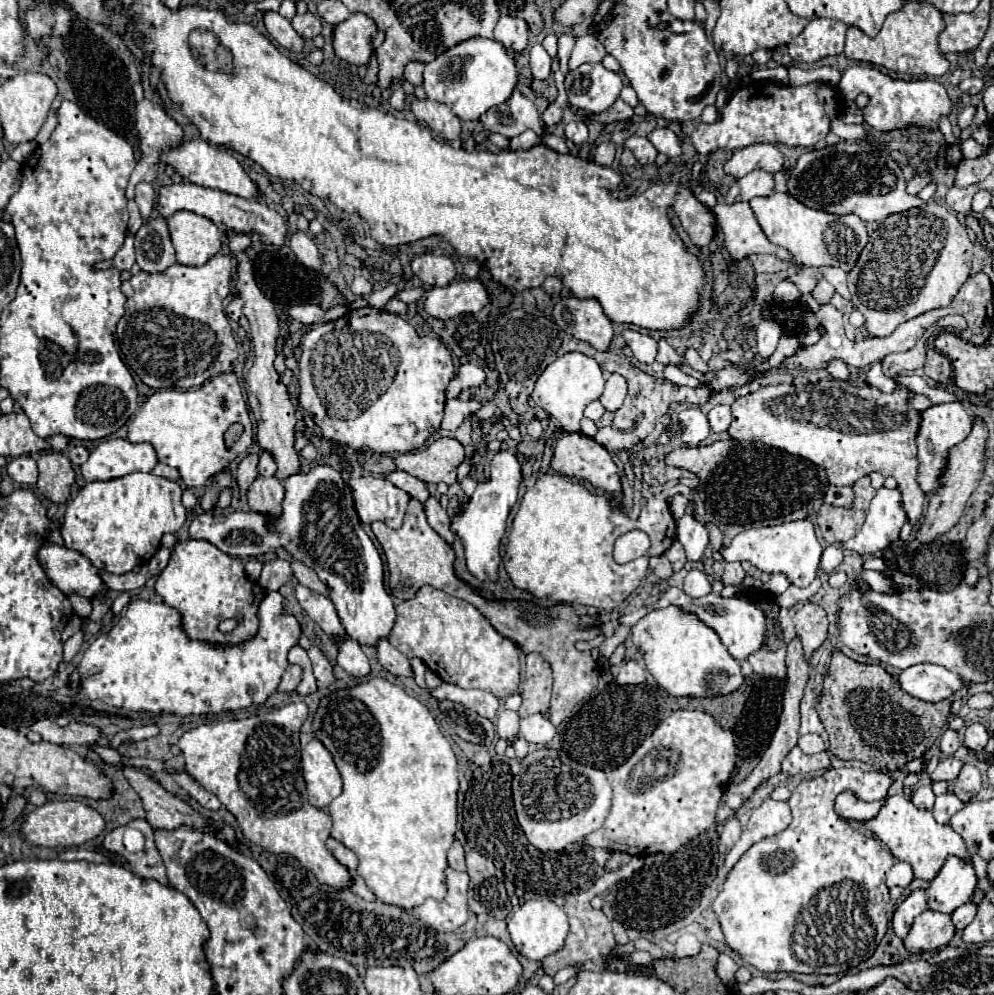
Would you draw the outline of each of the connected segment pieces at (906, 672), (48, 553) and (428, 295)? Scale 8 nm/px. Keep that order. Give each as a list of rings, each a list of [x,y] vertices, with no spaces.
[[[933,663],[911,665],[903,669],[899,675],[893,675],[893,679],[899,681],[905,693],[927,703],[949,699],[955,691],[963,687],[963,681],[957,673],[951,673],[945,667]]]
[[[43,545],[39,551],[39,561],[47,571],[47,577],[65,595],[83,595],[91,599],[107,589],[99,569],[77,551],[59,545]]]
[[[461,279],[445,287],[427,289],[421,301],[431,317],[453,319],[463,313],[481,311],[489,303],[489,295],[479,279]]]

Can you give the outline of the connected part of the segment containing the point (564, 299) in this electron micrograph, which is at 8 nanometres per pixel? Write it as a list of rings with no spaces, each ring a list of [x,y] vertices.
[[[563,293],[553,307],[553,319],[565,333],[591,343],[599,351],[605,351],[611,343],[613,323],[597,299],[579,299]]]

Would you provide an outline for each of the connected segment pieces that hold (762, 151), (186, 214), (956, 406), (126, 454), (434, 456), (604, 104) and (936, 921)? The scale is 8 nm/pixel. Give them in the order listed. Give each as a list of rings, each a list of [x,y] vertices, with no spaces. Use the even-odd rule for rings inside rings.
[[[753,143],[737,149],[731,159],[723,165],[723,171],[733,177],[743,177],[753,169],[765,169],[777,173],[783,169],[783,155],[773,143]]]
[[[177,211],[167,217],[177,261],[183,265],[203,265],[223,245],[223,231],[211,219],[191,211]]]
[[[959,401],[931,405],[919,415],[921,415],[921,423],[915,437],[917,461],[919,461],[917,483],[925,493],[931,493],[935,489],[935,479],[939,479],[939,467],[943,467],[943,455],[947,455],[947,447],[953,447],[955,443],[959,443],[959,439],[967,437],[967,431],[971,431],[971,417],[967,415],[965,407]]]
[[[103,439],[81,465],[85,481],[107,481],[133,471],[149,473],[157,465],[151,443],[131,443],[127,439]]]
[[[439,437],[429,447],[409,451],[395,457],[397,469],[425,483],[455,483],[455,469],[465,457],[465,449],[457,439]]]
[[[583,63],[567,71],[565,89],[571,105],[597,115],[615,103],[623,89],[623,81],[601,63]]]
[[[925,909],[915,917],[909,935],[905,937],[905,947],[913,953],[921,951],[939,951],[943,949],[955,935],[955,925],[951,915]]]

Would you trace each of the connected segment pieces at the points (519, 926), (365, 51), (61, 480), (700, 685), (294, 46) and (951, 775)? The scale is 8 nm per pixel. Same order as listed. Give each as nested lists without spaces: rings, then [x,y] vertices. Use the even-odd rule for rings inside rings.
[[[537,899],[537,901],[525,901],[509,919],[507,923],[511,939],[515,949],[533,959],[533,961],[541,961],[547,955],[559,951],[559,947],[563,945],[563,939],[567,937],[567,915],[561,907],[557,907],[551,899]]]
[[[353,13],[349,19],[335,27],[333,33],[335,55],[353,65],[367,65],[373,53],[375,35],[377,35],[375,21],[363,13]]]
[[[43,453],[37,465],[39,491],[53,503],[65,503],[71,495],[71,485],[75,483],[75,471],[69,457],[63,453]]]
[[[669,605],[653,609],[637,625],[631,627],[633,643],[643,651],[643,659],[651,675],[669,695],[675,697],[715,697],[729,695],[741,687],[743,675],[719,635],[705,625],[695,613]]]
[[[263,13],[263,21],[265,21],[265,27],[269,31],[269,35],[279,43],[283,45],[285,49],[289,49],[291,53],[303,53],[305,49],[305,41],[303,37],[293,29],[291,21],[287,21],[285,17],[281,17],[279,13]]]
[[[945,757],[939,761],[937,769],[929,777],[931,777],[931,781],[953,781],[959,775],[961,767],[963,767],[963,763],[959,759]]]

